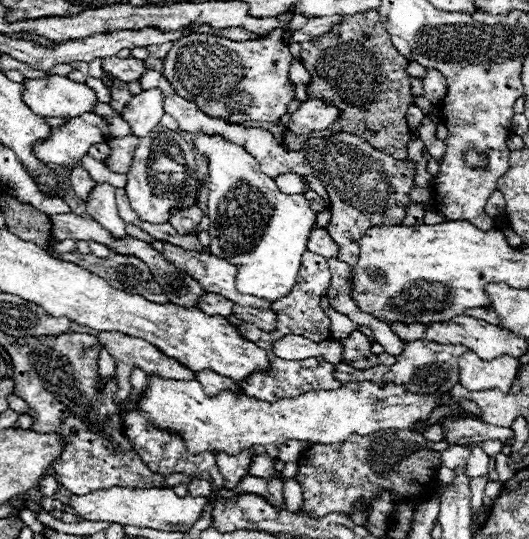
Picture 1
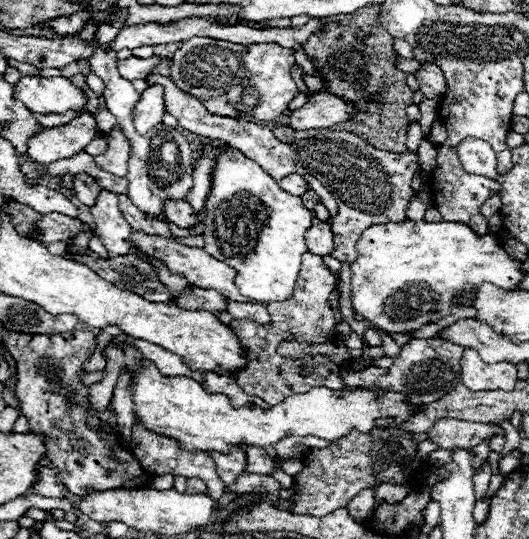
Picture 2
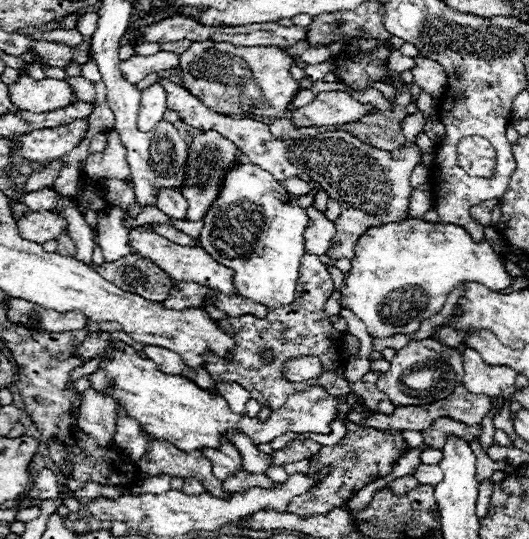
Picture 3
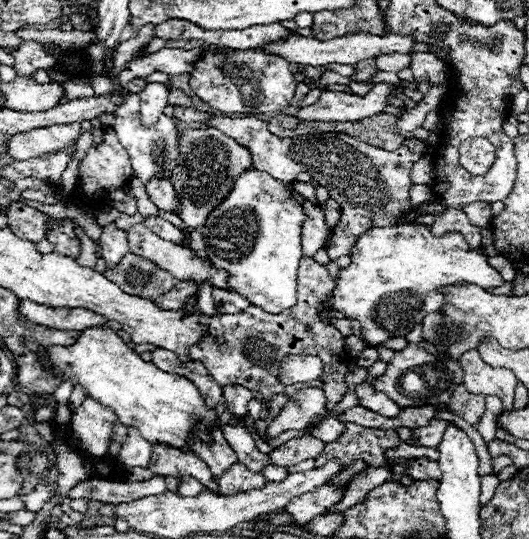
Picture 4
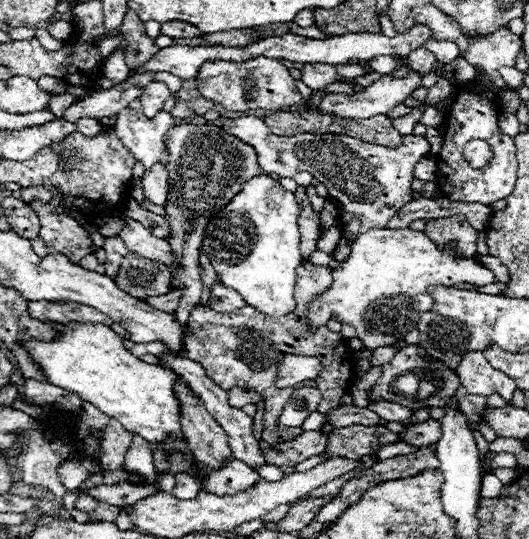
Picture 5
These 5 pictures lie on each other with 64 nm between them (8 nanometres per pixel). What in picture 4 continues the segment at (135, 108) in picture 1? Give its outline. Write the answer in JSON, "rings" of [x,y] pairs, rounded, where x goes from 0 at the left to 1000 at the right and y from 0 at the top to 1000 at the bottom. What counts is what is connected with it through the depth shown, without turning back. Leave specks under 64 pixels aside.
{"rings":[[[287,152],[265,171],[265,219],[272,234],[287,234],[306,215],[306,204],[318,193],[318,163],[310,156]]]}

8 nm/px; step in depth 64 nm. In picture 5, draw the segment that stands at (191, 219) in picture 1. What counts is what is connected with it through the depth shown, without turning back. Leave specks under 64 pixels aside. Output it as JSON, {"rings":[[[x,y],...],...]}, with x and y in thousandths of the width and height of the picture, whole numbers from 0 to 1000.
{"rings":[[[302,301],[291,304],[291,312],[280,323],[268,327],[268,341],[272,341],[272,360],[287,378],[295,378],[295,382],[314,378],[314,367],[318,367],[318,319]]]}

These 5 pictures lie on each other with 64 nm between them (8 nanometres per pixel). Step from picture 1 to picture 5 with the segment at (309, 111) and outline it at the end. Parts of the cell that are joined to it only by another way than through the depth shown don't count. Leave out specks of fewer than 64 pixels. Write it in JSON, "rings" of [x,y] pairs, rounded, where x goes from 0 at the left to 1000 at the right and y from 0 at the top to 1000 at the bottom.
{"rings":[[[779,130],[767,145],[741,145],[741,141],[726,141],[718,148],[711,148],[703,160],[696,160],[688,171],[677,174],[631,174],[620,171],[601,197],[594,197],[594,204],[609,204],[609,212],[624,212],[624,215],[643,215],[643,219],[703,219],[715,212],[733,212],[733,204],[741,204],[752,193],[764,193],[767,182],[775,182],[775,171],[794,163],[794,141]]]}

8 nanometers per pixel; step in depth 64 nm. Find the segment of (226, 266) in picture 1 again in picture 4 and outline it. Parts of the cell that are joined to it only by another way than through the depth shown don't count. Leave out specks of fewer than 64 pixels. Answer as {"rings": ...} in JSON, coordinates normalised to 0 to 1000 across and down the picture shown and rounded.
{"rings":[[[250,419],[242,427],[242,449],[246,449],[246,468],[250,471],[268,471],[272,479],[284,479],[291,486],[299,486],[299,494],[306,494],[310,501],[321,501],[321,508],[329,508],[329,516],[336,519],[367,519],[374,527],[386,527],[386,523],[397,523],[401,534],[431,534],[427,531],[427,519],[435,508],[427,508],[427,501],[412,501],[397,482],[386,482],[371,471],[371,464],[363,460],[352,460],[352,456],[340,456],[340,453],[329,453],[321,445],[306,445],[299,442],[291,430],[284,430],[276,419]]]}

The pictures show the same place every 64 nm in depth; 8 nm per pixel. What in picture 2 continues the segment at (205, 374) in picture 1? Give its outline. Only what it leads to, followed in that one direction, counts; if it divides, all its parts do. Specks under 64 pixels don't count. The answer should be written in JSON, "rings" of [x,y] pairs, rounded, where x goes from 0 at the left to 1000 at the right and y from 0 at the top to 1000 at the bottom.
{"rings":[[[389,690],[389,701],[382,709],[382,720],[393,731],[427,731],[431,738],[439,738],[442,753],[457,753],[461,746],[482,748],[493,757],[507,759],[510,751],[484,735],[469,735],[465,727],[457,727],[442,705],[435,705],[431,698],[412,698],[408,690]]]}

